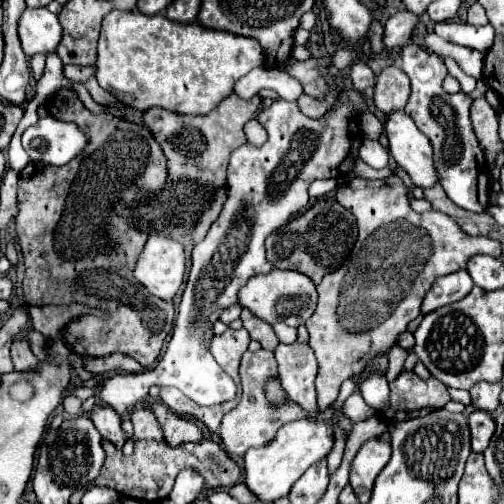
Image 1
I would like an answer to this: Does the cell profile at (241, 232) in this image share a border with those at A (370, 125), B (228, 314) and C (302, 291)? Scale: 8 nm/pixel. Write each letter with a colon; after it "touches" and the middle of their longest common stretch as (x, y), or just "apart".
A: touches (358, 123)
B: touches (226, 307)
C: touches (248, 282)

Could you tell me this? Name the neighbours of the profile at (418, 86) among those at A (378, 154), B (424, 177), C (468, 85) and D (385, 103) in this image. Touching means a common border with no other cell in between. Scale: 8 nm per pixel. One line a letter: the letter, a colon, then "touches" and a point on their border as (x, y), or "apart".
A: apart
B: touches (428, 139)
C: touches (445, 65)
D: touches (409, 85)

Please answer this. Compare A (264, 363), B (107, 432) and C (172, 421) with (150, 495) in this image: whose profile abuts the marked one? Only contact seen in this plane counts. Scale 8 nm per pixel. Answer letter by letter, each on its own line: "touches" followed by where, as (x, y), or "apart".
A: touches (226, 451)
B: touches (111, 442)
C: touches (164, 436)

